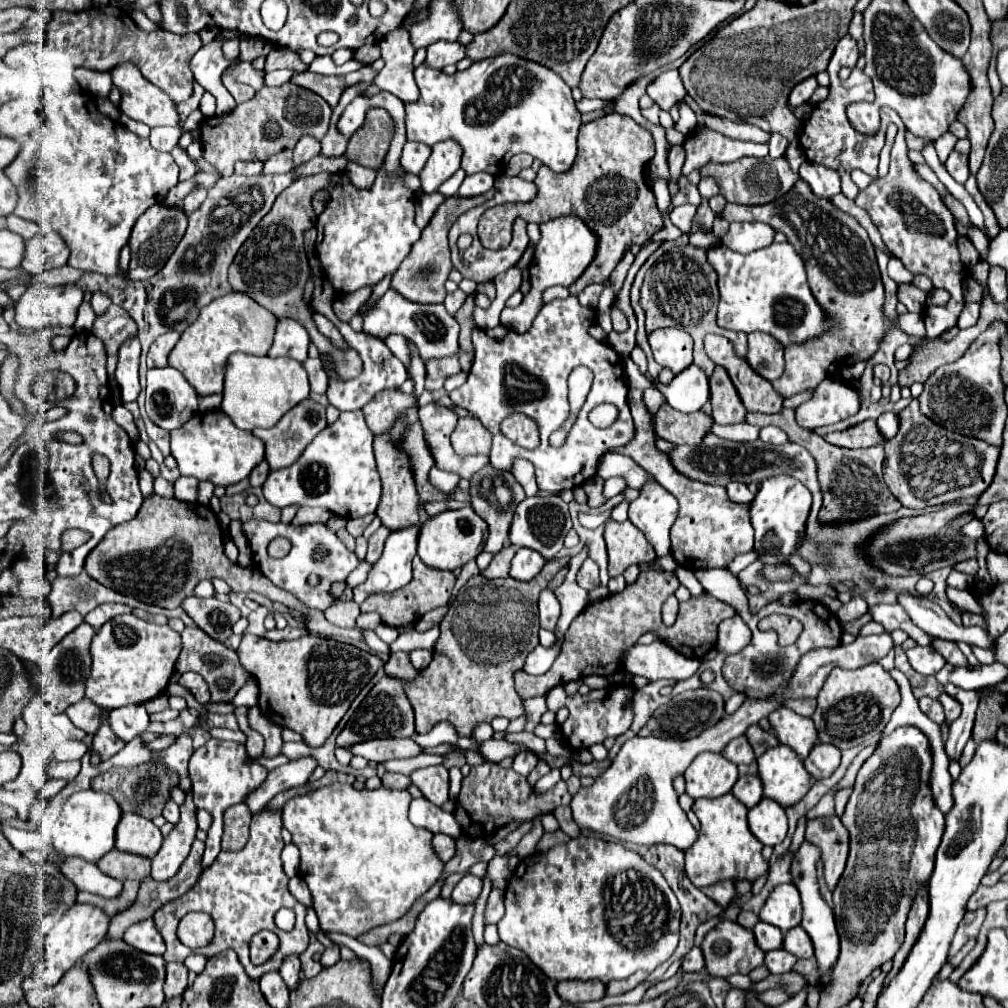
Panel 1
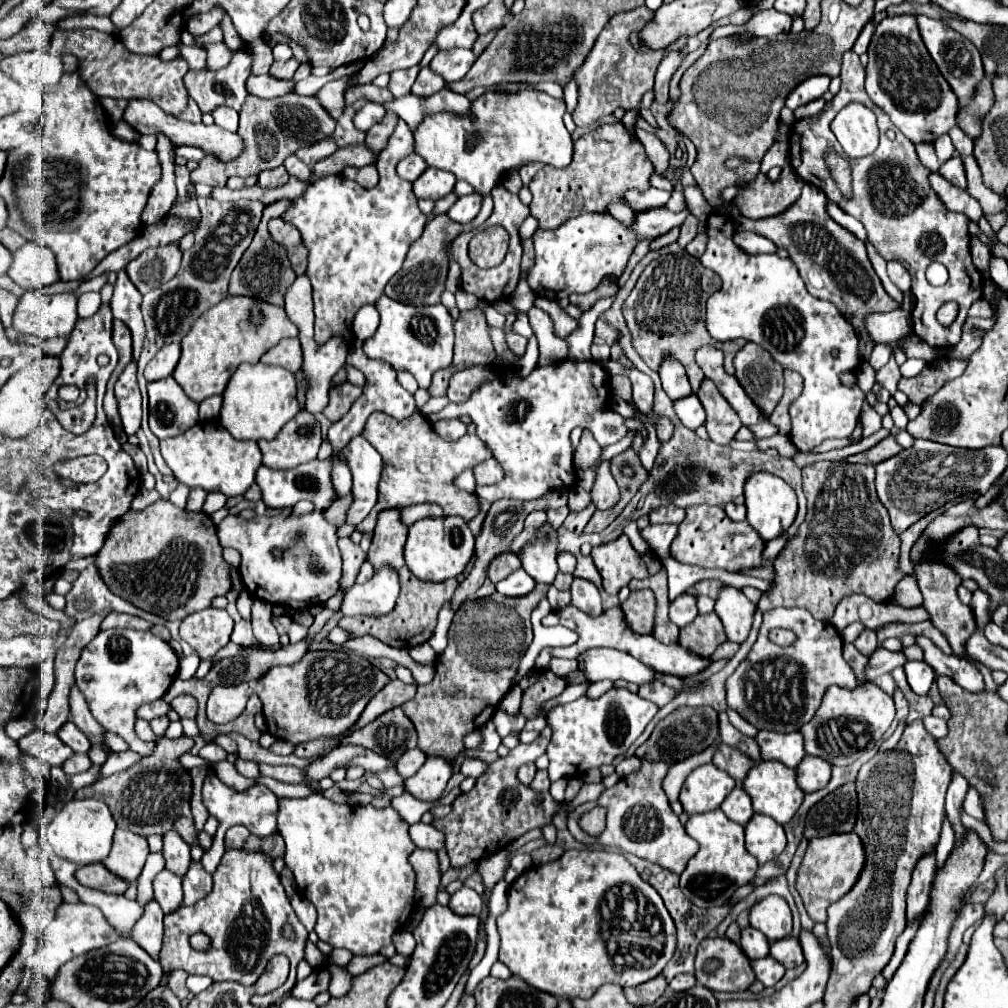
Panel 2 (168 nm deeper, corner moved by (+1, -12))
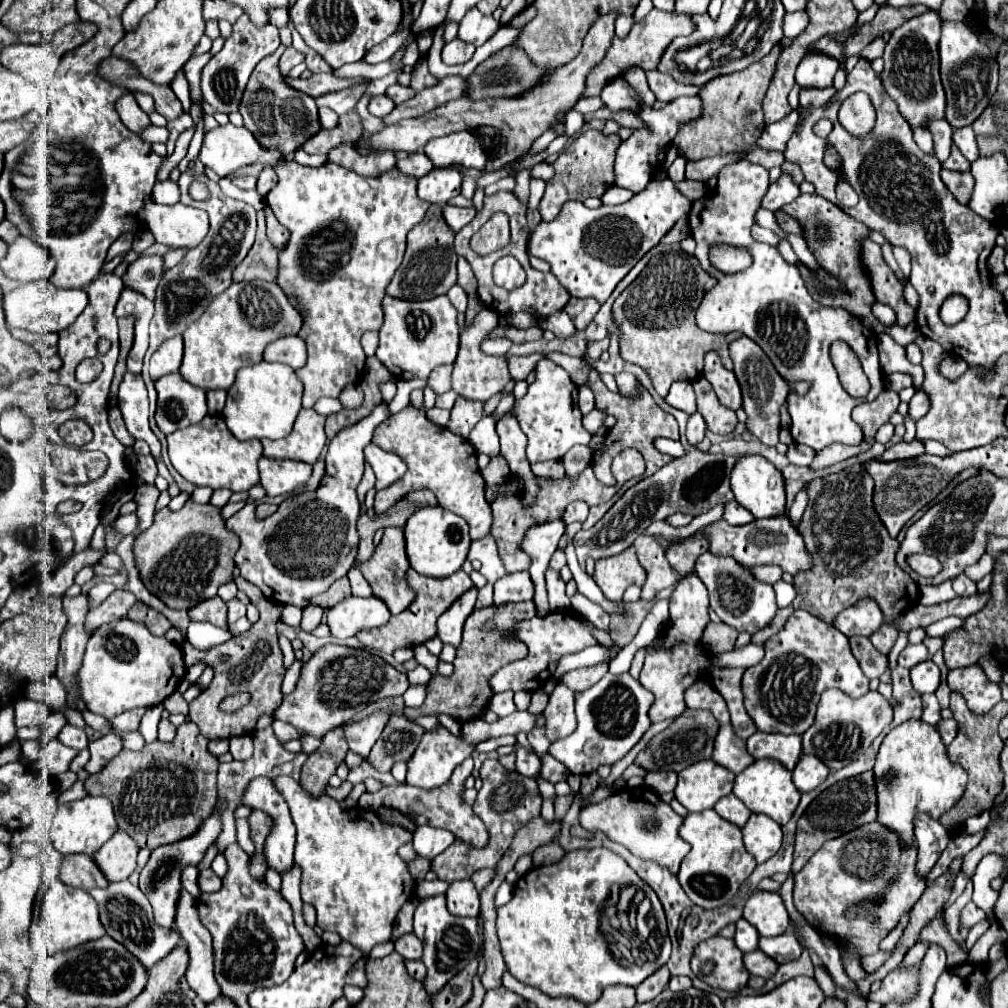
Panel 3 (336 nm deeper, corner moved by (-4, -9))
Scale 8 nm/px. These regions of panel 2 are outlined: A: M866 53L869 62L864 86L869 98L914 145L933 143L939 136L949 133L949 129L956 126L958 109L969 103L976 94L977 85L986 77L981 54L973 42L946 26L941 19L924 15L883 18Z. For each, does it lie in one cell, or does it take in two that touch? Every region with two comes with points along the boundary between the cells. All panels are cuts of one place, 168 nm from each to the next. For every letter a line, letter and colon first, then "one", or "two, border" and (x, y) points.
A: two, border (916, 17), (918, 31), (924, 46), (956, 97), (959, 108)

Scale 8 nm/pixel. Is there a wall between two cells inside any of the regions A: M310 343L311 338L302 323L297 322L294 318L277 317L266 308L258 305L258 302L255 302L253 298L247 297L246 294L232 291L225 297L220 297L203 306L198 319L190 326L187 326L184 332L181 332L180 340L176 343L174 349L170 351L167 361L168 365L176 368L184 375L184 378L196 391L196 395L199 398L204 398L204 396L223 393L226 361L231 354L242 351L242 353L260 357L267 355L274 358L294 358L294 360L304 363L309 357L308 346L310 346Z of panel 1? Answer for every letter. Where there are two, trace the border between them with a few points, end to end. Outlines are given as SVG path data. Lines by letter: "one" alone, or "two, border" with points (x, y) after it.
A: two, border (277, 317), (272, 342), (267, 355)

